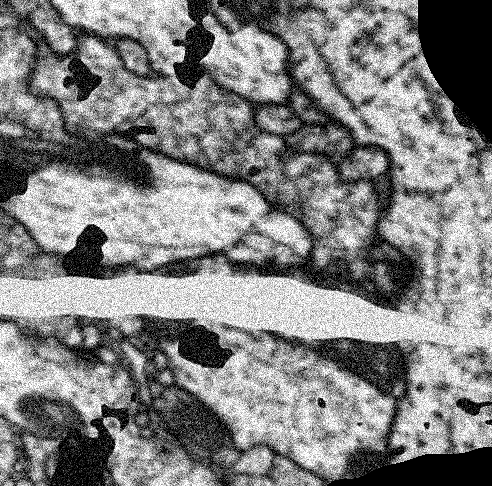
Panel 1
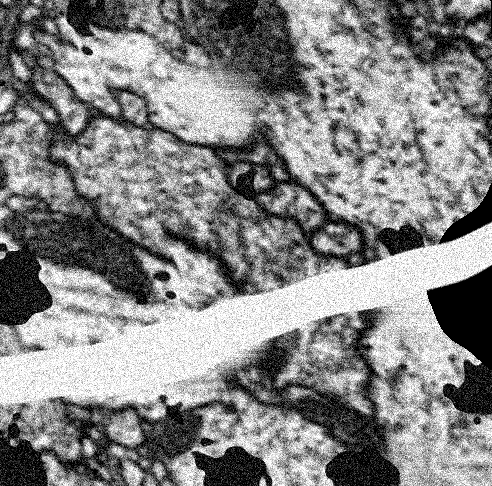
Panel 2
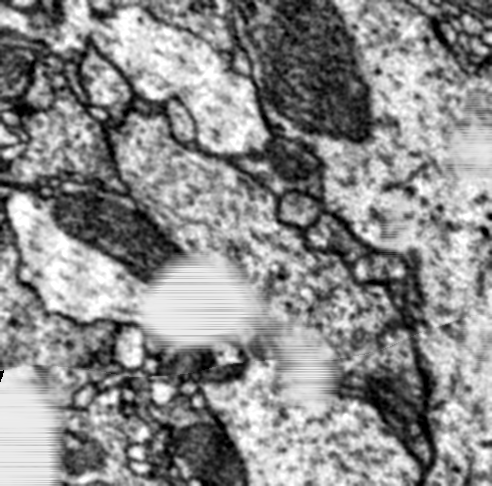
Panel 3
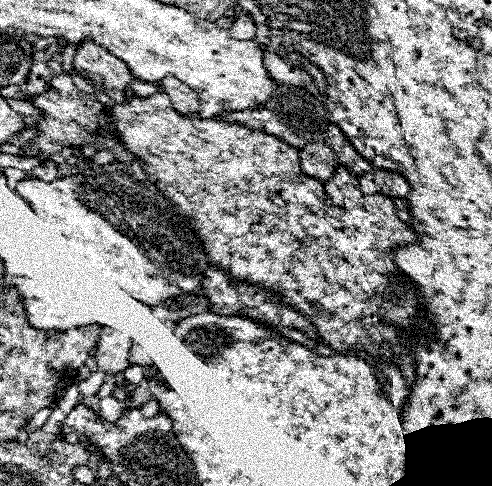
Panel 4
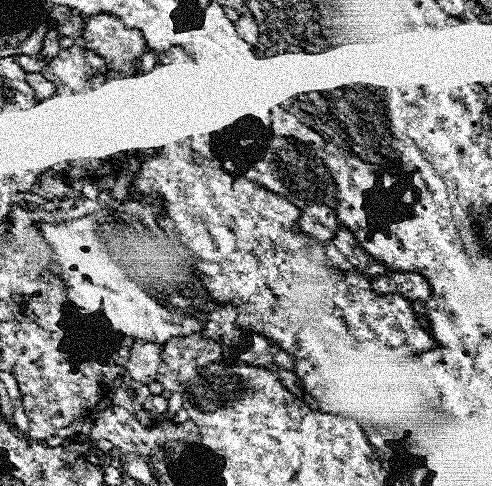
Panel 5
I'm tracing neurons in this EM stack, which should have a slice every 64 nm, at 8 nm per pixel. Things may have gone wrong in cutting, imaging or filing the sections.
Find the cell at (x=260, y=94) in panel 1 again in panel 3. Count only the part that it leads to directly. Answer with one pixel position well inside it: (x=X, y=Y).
(x=163, y=63)

